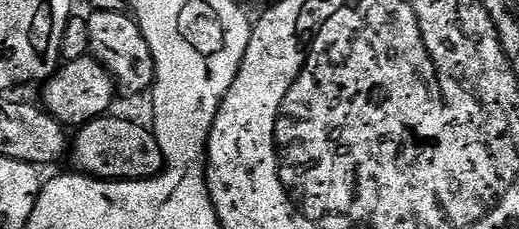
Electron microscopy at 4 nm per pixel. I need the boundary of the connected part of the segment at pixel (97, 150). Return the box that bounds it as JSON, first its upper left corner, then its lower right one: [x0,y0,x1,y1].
[71,116,165,182]

